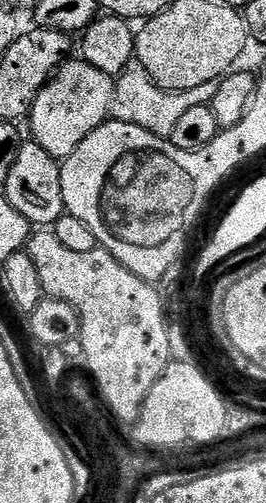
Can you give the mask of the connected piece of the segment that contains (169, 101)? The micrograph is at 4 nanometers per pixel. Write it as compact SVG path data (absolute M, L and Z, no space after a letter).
M137 58L130 60L128 66L114 81L114 101L110 107L110 115L120 122L128 122L132 126L140 126L140 130L148 130L148 134L156 134L169 138L172 130L180 122L181 116L192 106L209 104L212 98L216 98L218 81L204 82L204 86L196 86L196 90L164 90L144 70L144 66Z

